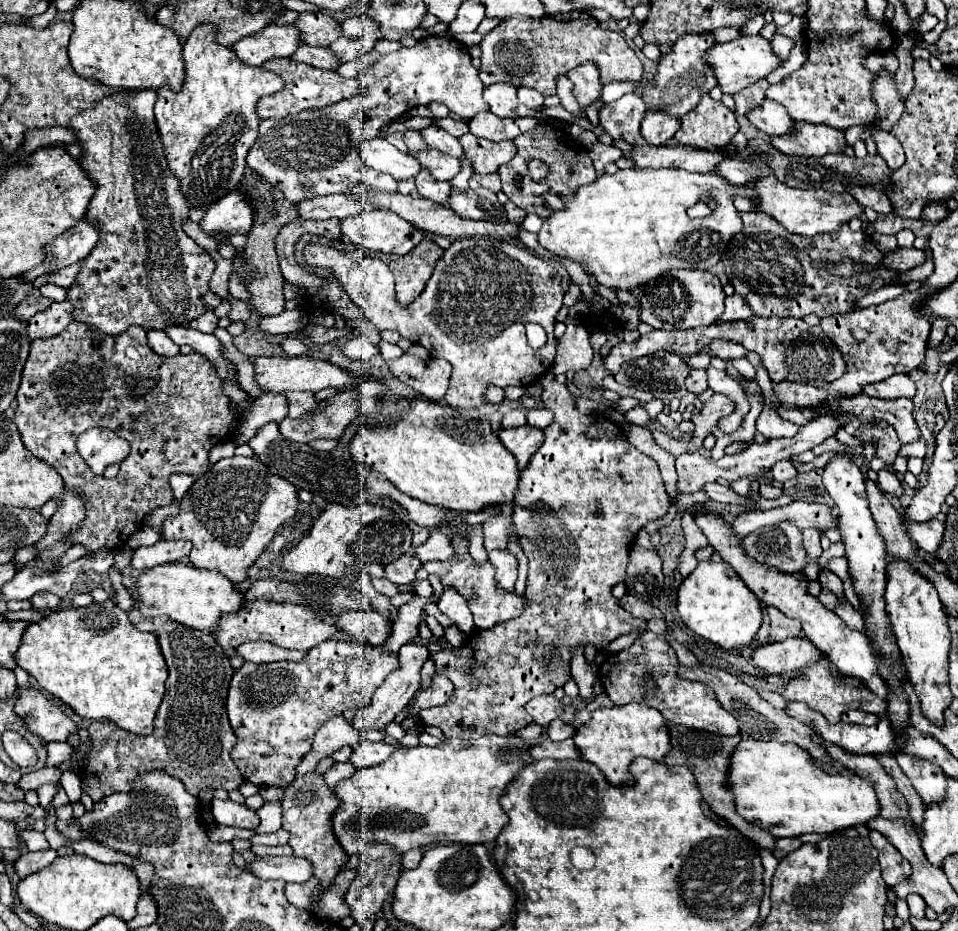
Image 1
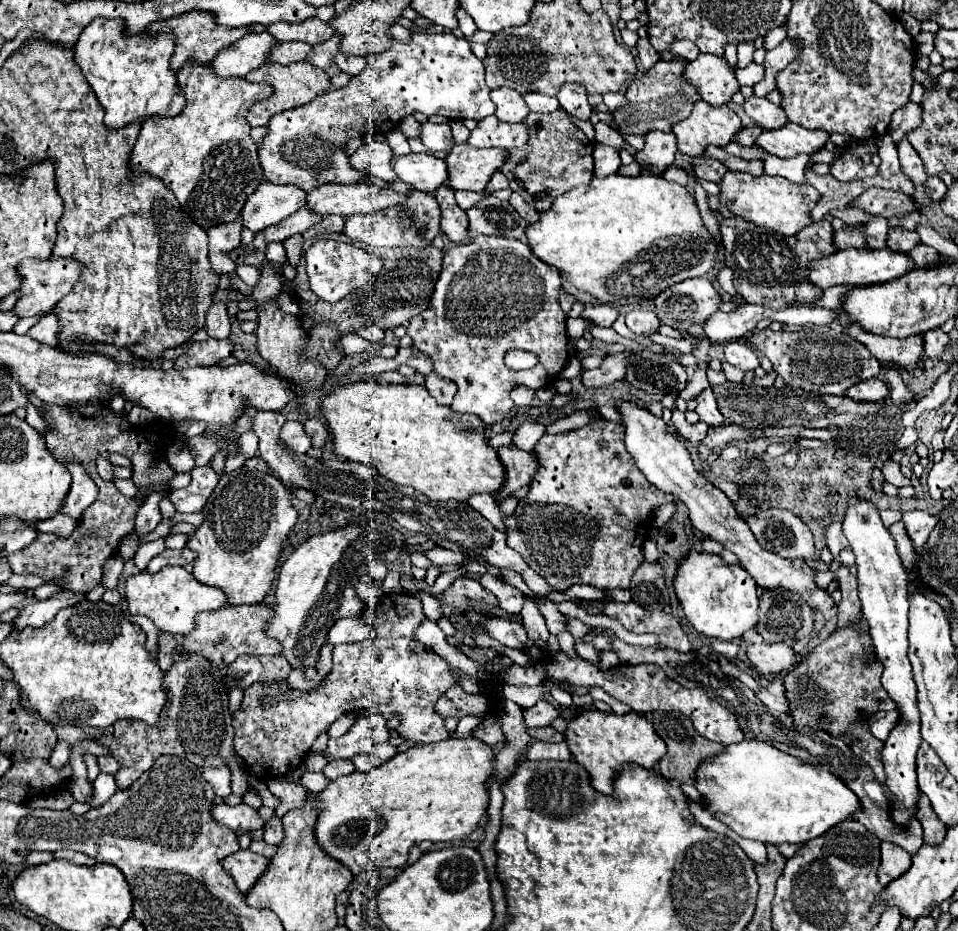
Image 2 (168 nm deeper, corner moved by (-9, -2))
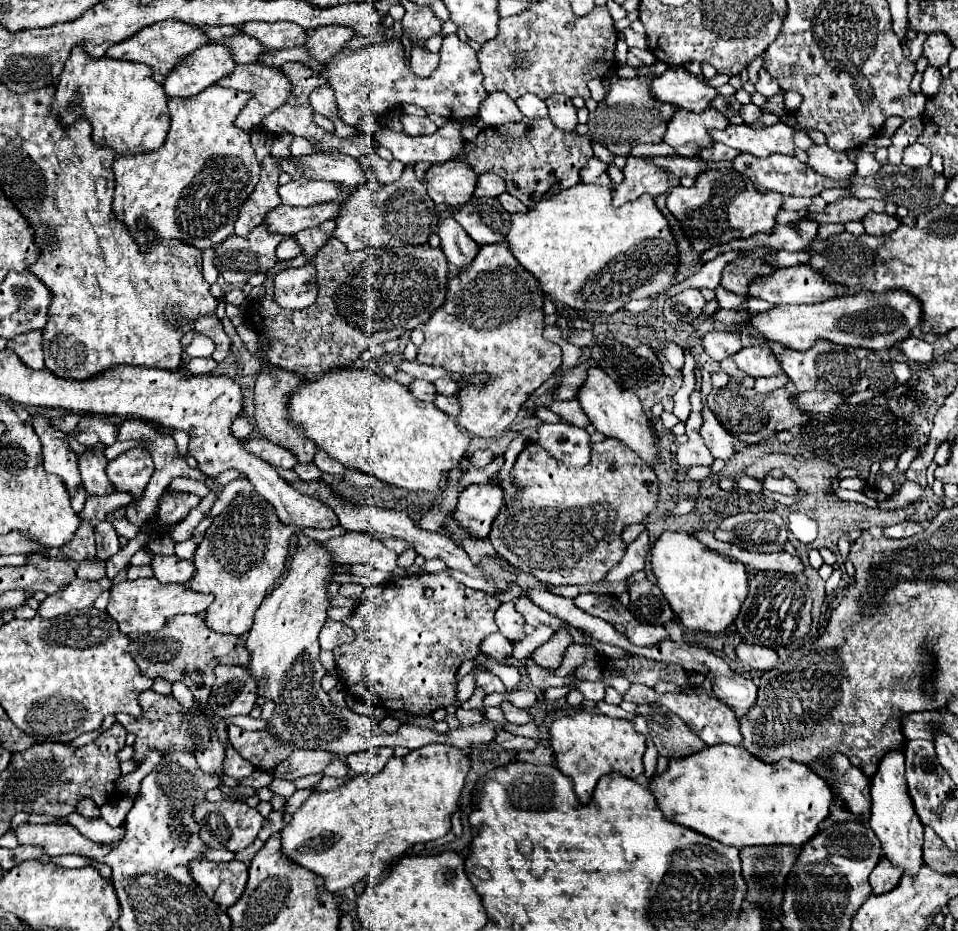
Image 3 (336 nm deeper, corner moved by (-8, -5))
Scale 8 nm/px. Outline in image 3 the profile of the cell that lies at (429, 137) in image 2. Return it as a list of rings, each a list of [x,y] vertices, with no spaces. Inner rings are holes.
[[[403,115],[401,117],[403,129],[409,135],[433,135],[439,127],[429,119],[429,117],[413,117],[413,115]]]

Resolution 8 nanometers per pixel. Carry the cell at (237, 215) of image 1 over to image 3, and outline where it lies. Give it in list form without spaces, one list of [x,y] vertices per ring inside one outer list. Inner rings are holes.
[[[295,179],[291,183],[279,185],[279,197],[283,205],[317,205],[317,203],[327,203],[339,199],[339,187],[337,183],[329,181],[311,181],[311,179]]]

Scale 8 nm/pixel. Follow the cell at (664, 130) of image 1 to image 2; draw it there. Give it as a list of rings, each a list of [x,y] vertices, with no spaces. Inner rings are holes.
[[[650,132],[644,136],[644,148],[636,152],[636,162],[640,164],[642,172],[662,176],[668,166],[674,164],[676,154],[676,140],[672,132]]]

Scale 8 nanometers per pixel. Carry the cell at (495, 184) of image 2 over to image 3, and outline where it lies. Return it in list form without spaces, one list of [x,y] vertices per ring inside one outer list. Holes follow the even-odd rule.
[[[483,173],[477,181],[475,197],[499,197],[505,191],[505,181],[495,173]]]

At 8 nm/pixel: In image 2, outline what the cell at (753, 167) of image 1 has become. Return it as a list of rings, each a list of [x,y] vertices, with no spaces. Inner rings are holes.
[[[702,154],[702,156],[692,158],[692,170],[690,172],[696,180],[710,180],[710,182],[718,184],[726,172],[726,166],[718,160]]]

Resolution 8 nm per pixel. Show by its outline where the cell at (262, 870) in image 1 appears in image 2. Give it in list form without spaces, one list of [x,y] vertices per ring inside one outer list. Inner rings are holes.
[[[238,850],[226,856],[226,860],[222,862],[222,868],[226,868],[226,872],[232,876],[240,892],[248,892],[248,888],[254,886],[258,876],[266,872],[266,866],[268,866],[268,858],[254,854],[250,850]]]

